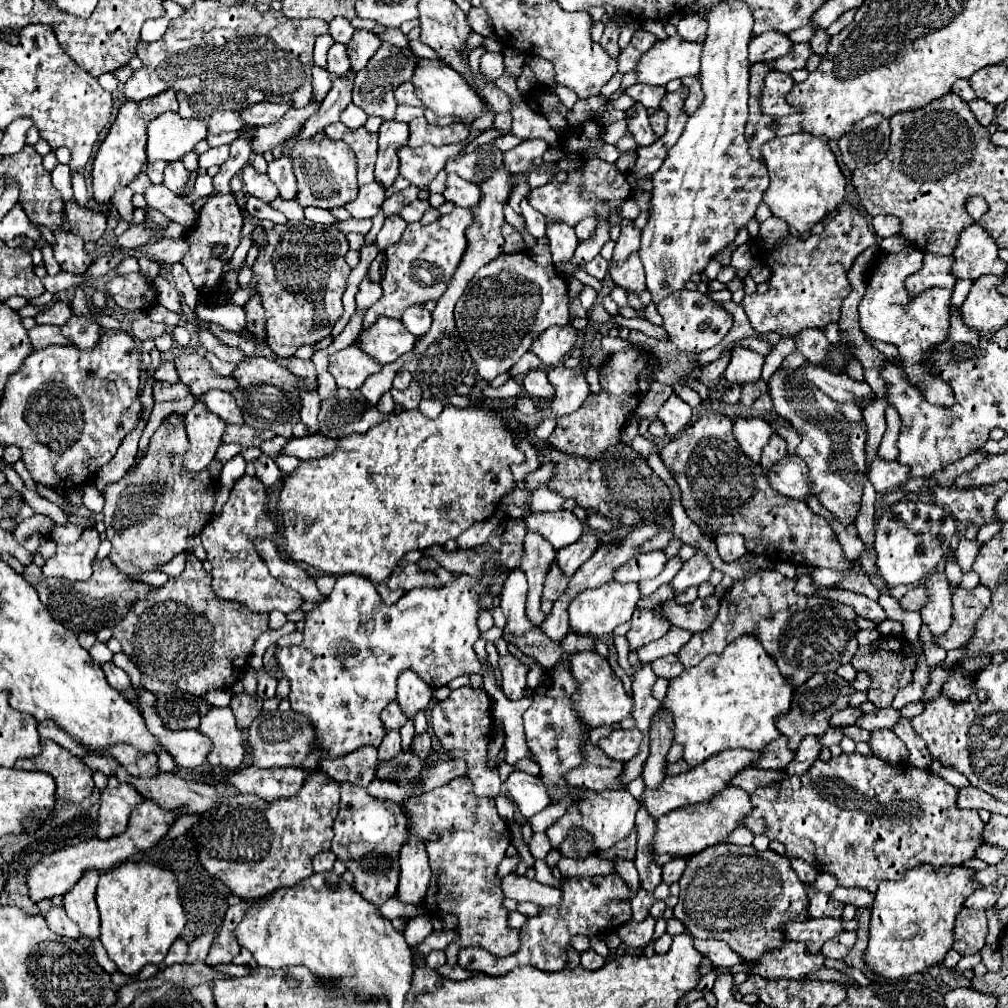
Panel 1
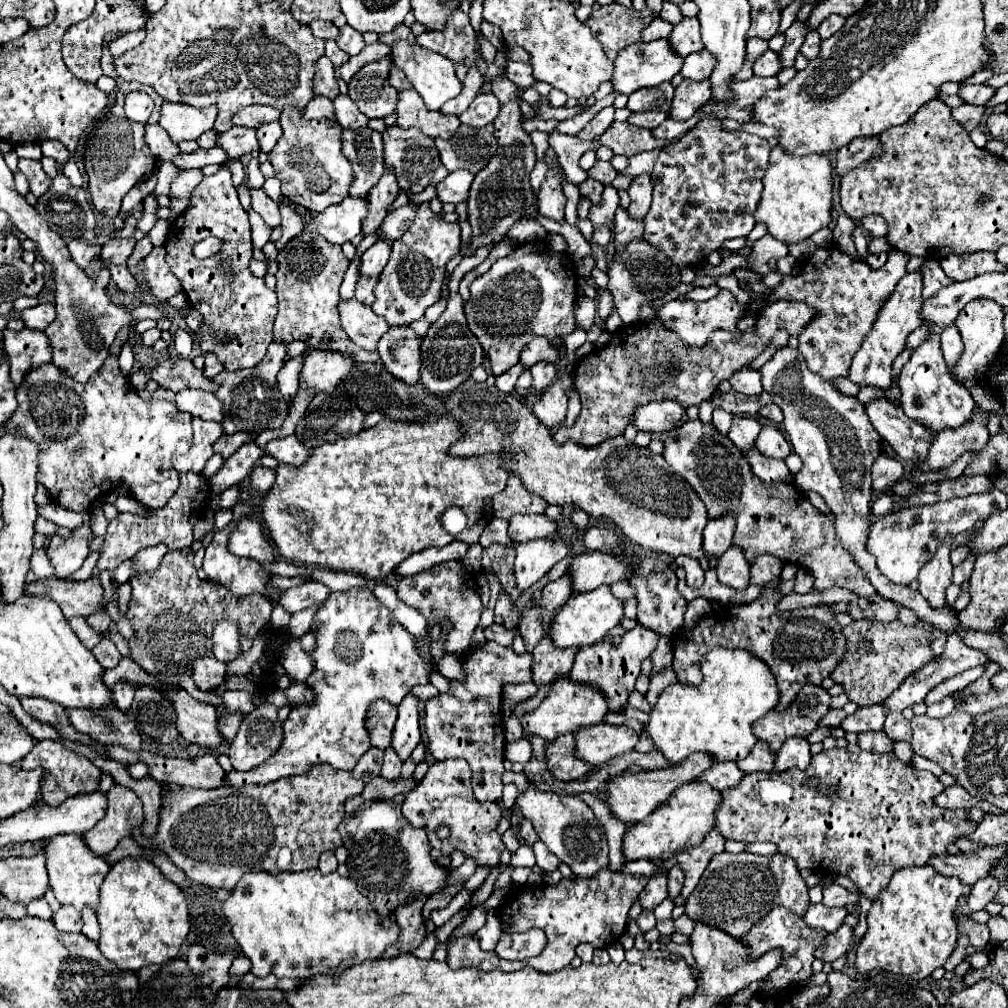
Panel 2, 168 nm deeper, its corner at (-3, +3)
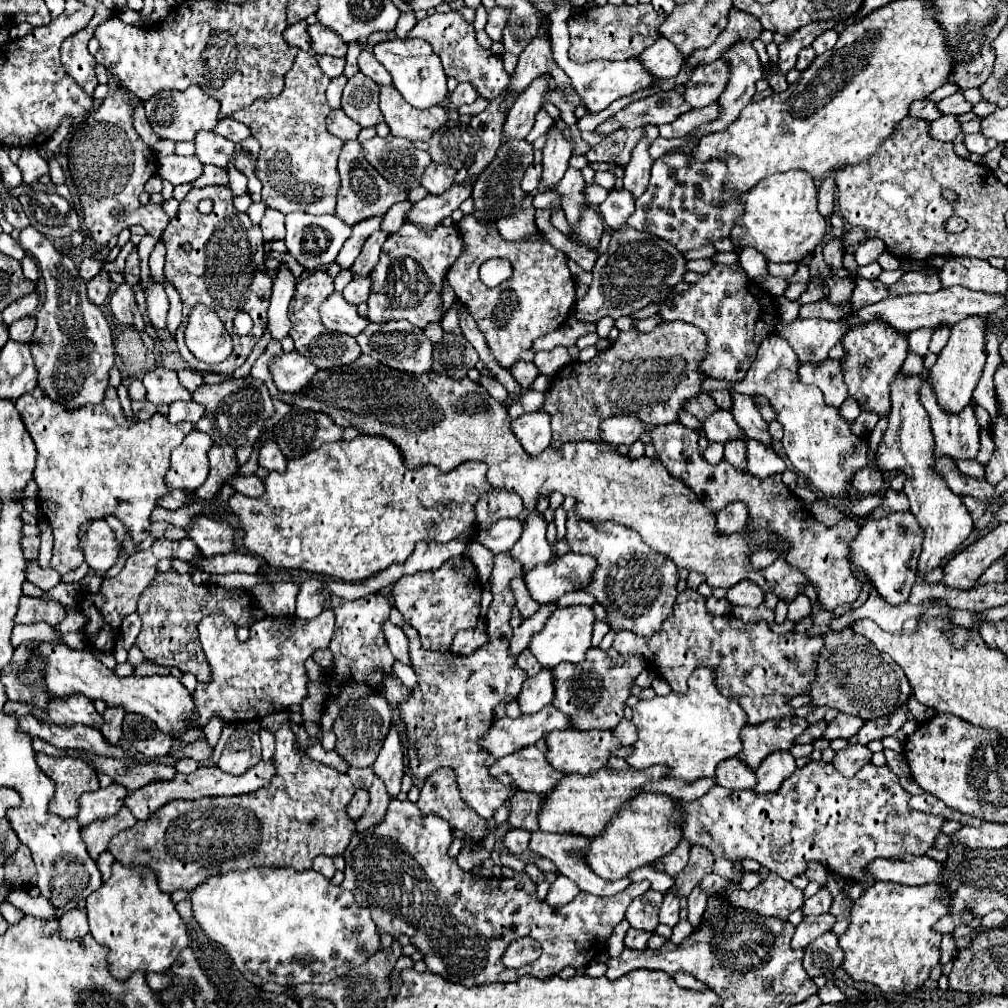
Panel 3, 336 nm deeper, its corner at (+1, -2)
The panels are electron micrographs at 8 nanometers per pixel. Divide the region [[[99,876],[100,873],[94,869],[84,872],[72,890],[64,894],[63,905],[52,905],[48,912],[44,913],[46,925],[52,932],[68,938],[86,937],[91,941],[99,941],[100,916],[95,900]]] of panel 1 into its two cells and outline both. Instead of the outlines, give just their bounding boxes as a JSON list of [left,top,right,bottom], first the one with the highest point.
[[63,869,100,941],[43,905,79,939]]

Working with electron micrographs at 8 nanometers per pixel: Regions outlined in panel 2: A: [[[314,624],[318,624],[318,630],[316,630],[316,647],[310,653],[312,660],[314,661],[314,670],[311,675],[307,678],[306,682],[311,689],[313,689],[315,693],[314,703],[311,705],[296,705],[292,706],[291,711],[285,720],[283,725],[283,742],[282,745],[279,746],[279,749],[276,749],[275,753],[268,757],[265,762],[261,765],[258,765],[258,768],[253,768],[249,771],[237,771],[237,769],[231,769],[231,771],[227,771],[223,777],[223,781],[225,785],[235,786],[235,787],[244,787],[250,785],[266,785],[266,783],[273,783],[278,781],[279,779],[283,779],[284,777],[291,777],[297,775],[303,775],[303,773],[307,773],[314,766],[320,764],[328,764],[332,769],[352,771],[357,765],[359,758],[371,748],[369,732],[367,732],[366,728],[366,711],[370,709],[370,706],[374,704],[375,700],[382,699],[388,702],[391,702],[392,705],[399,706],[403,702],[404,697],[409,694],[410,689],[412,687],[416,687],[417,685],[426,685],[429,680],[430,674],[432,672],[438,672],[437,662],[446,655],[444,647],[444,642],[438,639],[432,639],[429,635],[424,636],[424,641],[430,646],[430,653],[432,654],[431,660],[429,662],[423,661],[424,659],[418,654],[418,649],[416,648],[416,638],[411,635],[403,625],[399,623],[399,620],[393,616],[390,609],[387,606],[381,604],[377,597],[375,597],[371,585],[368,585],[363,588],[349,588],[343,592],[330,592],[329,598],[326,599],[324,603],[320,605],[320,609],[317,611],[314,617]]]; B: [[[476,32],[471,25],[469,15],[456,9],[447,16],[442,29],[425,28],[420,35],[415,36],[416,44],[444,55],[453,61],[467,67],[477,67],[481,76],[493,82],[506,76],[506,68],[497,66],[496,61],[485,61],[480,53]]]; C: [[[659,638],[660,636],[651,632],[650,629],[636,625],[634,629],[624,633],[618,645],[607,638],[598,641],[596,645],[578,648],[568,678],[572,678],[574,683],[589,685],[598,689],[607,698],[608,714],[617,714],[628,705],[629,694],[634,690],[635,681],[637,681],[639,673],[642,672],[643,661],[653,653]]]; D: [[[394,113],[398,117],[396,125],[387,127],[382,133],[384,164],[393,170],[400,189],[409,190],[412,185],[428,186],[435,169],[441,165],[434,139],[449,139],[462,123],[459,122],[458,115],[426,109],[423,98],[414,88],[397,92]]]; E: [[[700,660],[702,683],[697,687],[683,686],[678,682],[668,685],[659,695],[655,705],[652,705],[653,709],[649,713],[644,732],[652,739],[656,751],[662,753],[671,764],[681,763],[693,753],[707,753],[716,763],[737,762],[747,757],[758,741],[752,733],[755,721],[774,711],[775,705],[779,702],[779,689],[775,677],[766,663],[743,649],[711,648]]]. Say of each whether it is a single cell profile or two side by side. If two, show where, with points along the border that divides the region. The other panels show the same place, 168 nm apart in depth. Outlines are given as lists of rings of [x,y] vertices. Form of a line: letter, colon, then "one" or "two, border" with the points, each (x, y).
A: one
B: one
C: one
D: two, border (396, 124), (401, 128), (416, 127), (433, 139)
E: one

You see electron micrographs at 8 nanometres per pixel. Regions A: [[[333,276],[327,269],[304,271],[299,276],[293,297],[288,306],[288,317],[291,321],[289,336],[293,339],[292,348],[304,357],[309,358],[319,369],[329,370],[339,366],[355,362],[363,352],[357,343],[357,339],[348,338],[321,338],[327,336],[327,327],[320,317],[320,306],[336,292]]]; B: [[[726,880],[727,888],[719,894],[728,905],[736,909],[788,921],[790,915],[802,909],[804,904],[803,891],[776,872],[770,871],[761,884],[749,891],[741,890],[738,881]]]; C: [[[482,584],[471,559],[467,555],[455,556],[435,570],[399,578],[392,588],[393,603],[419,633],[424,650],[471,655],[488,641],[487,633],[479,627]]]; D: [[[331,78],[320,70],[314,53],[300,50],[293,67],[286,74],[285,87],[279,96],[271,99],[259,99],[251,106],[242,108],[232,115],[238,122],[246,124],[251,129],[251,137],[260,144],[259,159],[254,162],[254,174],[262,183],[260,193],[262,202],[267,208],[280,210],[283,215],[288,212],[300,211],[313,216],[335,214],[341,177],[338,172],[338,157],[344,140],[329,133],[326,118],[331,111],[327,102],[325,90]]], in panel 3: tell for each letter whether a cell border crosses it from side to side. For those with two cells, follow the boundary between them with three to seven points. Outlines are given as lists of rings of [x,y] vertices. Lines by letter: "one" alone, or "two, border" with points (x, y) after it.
A: one
B: one
C: two, border (478, 626), (460, 630), (452, 640), (450, 651)
D: one

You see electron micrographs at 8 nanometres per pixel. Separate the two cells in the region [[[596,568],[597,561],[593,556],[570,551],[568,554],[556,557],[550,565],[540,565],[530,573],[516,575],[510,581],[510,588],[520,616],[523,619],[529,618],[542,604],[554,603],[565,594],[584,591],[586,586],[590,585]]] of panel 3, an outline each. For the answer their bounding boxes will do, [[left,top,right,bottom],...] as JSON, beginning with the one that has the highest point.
[[522,551,596,605],[510,575,539,619]]

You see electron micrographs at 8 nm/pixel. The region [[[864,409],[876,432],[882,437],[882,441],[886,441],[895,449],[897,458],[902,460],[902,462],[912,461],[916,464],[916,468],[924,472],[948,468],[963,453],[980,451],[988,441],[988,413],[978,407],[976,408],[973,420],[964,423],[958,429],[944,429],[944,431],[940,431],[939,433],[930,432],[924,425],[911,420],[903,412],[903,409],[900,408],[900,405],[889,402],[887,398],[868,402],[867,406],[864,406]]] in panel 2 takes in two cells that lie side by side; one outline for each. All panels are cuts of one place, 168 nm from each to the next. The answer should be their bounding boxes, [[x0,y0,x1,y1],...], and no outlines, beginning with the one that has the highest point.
[[864,398,933,464],[915,407,988,472]]

